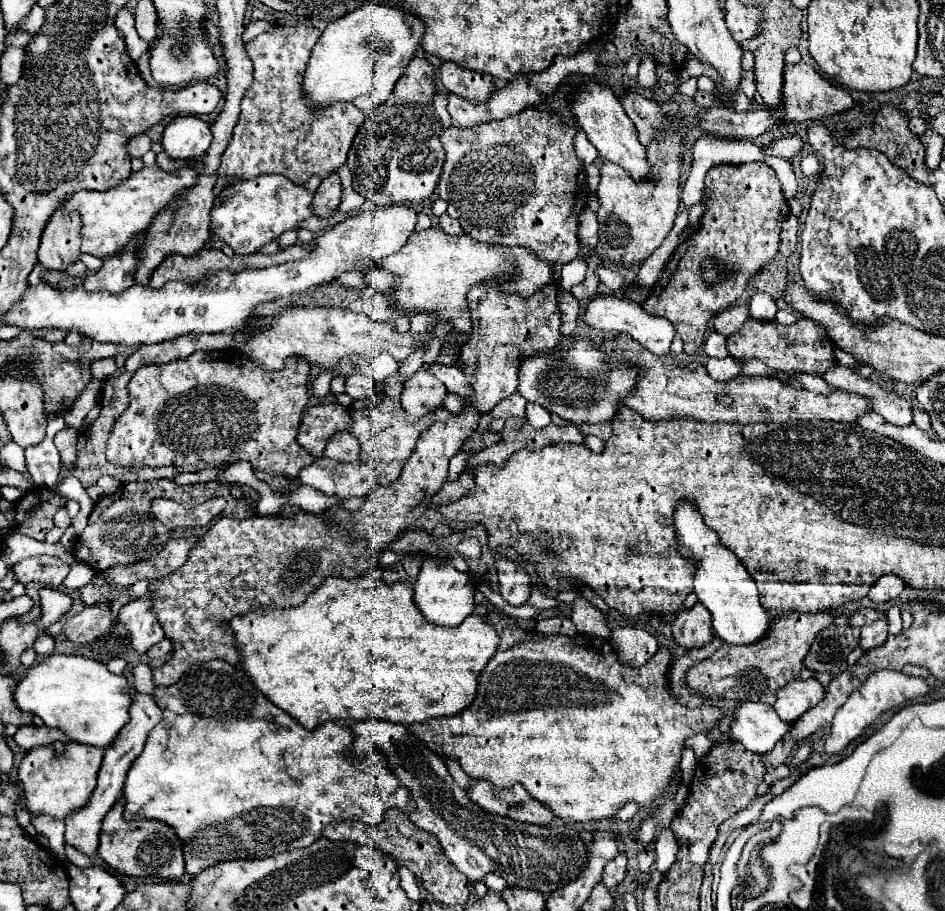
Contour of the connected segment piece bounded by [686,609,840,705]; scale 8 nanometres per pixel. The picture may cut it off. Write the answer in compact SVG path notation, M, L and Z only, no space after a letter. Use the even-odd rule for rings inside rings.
M834 609L818 611L818 613L788 611L772 619L770 631L766 631L766 635L758 643L746 647L734 647L734 645L720 647L710 659L690 667L686 673L686 681L694 691L702 691L708 697L760 701L774 705L776 691L800 675L804 667L802 661L818 631L834 625L836 617L840 615Z

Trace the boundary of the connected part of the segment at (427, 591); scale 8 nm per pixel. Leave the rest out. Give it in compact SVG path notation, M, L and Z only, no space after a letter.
M426 559L414 581L414 605L426 617L426 621L446 627L460 625L474 609L474 589L476 581L470 573L454 569L446 559Z

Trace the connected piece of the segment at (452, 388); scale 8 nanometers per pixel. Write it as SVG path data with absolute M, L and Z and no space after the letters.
M432 365L432 373L446 385L446 389L450 393L458 393L462 397L468 397L470 391L470 383L466 379L466 375L462 371L458 371L456 365L450 367L440 367L440 365Z

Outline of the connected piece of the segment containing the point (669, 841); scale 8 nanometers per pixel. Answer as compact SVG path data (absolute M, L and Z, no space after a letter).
M664 829L660 833L660 837L654 843L654 851L656 851L656 869L660 873L666 873L678 855L678 839L672 829Z

